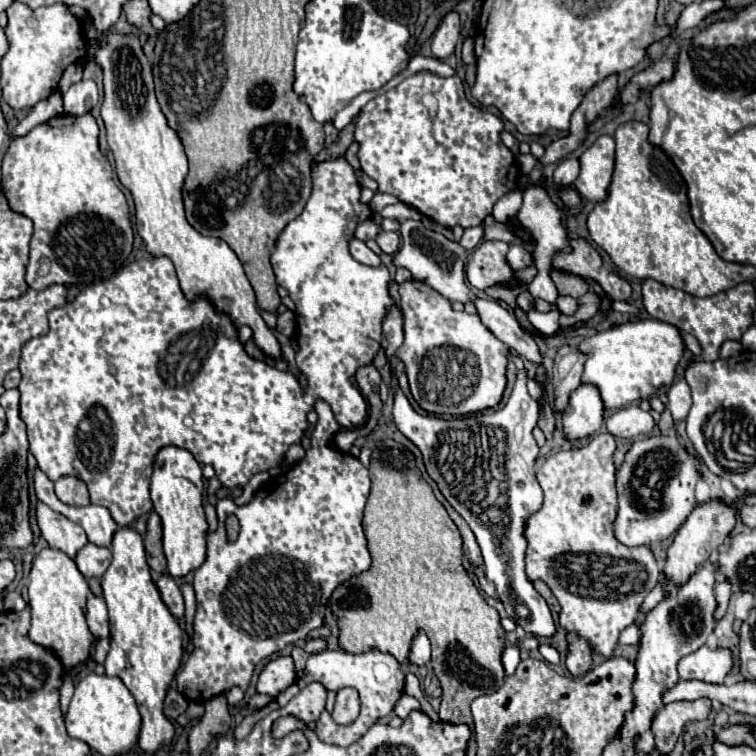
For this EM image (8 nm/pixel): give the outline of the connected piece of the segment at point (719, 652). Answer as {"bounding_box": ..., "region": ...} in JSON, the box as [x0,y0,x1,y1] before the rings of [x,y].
{"bounding_box":[679,646,733,684],"region":[[[701,646],[693,654],[681,658],[679,676],[681,680],[701,680],[709,684],[721,684],[731,668],[733,660],[729,650],[723,648],[709,650],[707,646]]]}

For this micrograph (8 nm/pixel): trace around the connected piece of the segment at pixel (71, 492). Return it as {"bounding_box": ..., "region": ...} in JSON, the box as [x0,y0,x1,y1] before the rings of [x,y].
{"bounding_box":[55,476,89,506],"region":[[[61,476],[55,482],[55,494],[65,504],[73,504],[73,506],[87,506],[89,504],[87,486],[77,476]]]}

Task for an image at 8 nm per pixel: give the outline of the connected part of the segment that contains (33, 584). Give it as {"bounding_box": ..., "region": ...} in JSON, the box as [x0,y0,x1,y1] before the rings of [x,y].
{"bounding_box":[29,548,93,670],"region":[[[43,548],[29,570],[29,608],[31,608],[31,630],[29,638],[41,644],[63,660],[65,668],[71,670],[79,662],[89,658],[93,636],[85,622],[85,600],[89,594],[87,578],[79,572],[75,560],[57,548]]]}

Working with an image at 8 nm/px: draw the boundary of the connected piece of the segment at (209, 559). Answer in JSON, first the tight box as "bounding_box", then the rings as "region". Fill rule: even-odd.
{"bounding_box":[175,402,371,702],"region":[[[317,402],[315,412],[319,414],[319,422],[311,438],[311,448],[301,462],[261,486],[253,500],[245,506],[237,506],[229,498],[217,502],[219,526],[207,536],[205,562],[195,570],[193,580],[197,596],[193,632],[195,650],[175,676],[177,690],[187,700],[207,702],[213,696],[225,694],[233,686],[241,686],[245,690],[257,662],[283,650],[287,644],[305,640],[313,628],[323,624],[331,592],[343,580],[357,576],[371,566],[371,554],[361,526],[363,506],[371,484],[369,472],[355,456],[335,448],[333,436],[339,430],[339,424],[329,404]],[[229,514],[235,514],[241,524],[239,538],[235,542],[227,542],[225,536],[225,518]]]}

